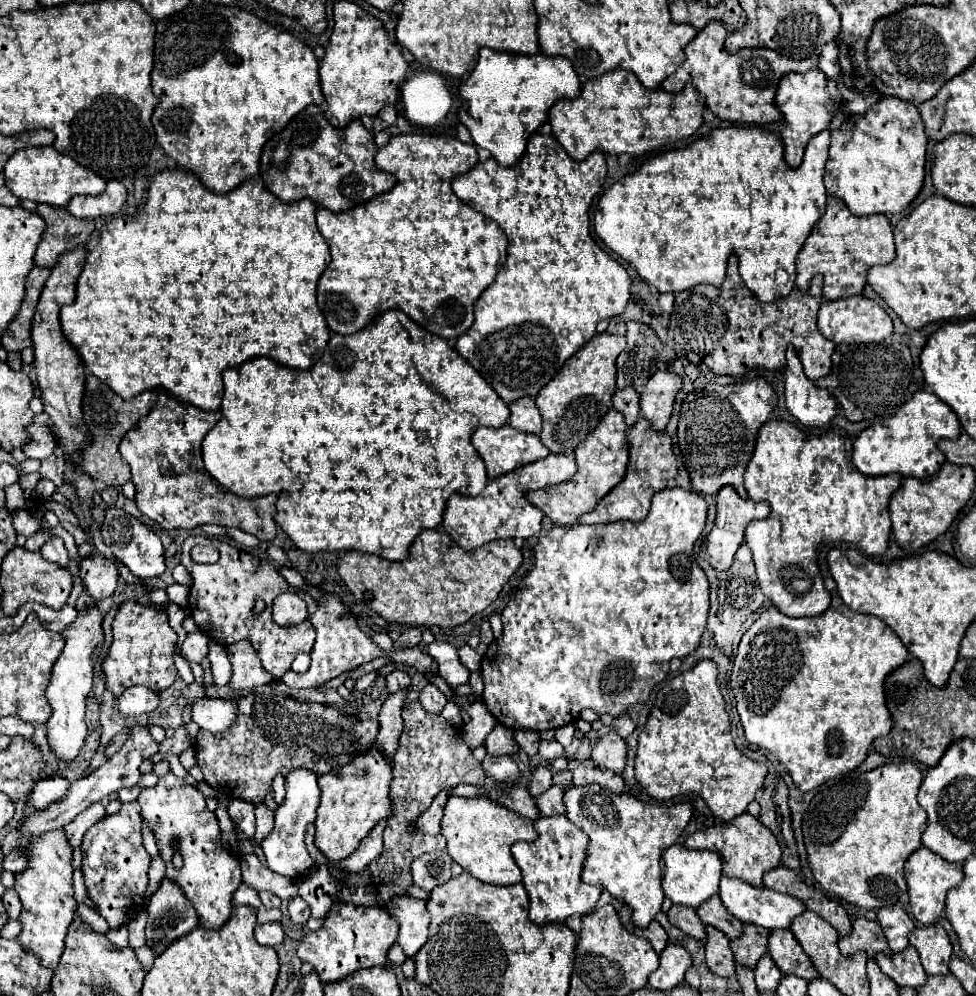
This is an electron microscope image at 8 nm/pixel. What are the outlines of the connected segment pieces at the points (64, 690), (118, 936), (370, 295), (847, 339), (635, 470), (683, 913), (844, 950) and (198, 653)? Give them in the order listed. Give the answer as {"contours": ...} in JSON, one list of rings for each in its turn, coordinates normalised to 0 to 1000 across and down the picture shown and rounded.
{"contours":[[[[91,610],[89,614],[79,618],[79,622],[75,624],[75,629],[71,633],[63,635],[67,639],[67,651],[54,669],[52,687],[48,691],[48,701],[54,711],[54,717],[48,723],[48,739],[50,739],[52,751],[65,765],[73,765],[75,761],[79,761],[79,757],[87,745],[87,739],[89,739],[87,701],[93,695],[97,659],[106,647],[103,624],[106,624],[106,616],[99,610]]],[[[124,930],[124,932],[120,932],[120,934],[112,934],[108,940],[110,940],[112,946],[118,948],[120,952],[128,952],[128,950],[130,950],[130,930]]],[[[409,135],[409,137],[403,137],[392,149],[388,149],[386,157],[384,157],[384,165],[390,171],[401,173],[401,175],[407,177],[407,185],[405,185],[403,191],[399,191],[394,195],[388,195],[386,199],[380,199],[376,205],[364,207],[362,211],[353,211],[353,213],[339,213],[339,211],[333,211],[333,209],[325,211],[325,227],[327,227],[327,233],[331,235],[331,239],[335,241],[337,253],[339,253],[339,265],[329,275],[327,285],[325,285],[325,303],[327,303],[327,309],[329,309],[331,317],[333,317],[333,321],[335,321],[335,327],[341,333],[345,333],[345,335],[362,335],[362,333],[370,331],[384,315],[388,315],[392,311],[401,311],[401,309],[415,313],[429,327],[433,327],[435,331],[440,331],[444,335],[450,335],[456,341],[468,339],[468,337],[472,337],[474,333],[478,333],[483,329],[483,325],[485,325],[485,305],[491,299],[491,295],[507,281],[507,277],[509,277],[509,273],[511,273],[511,269],[513,269],[513,265],[517,263],[517,257],[519,257],[519,239],[517,239],[515,231],[509,227],[509,223],[505,223],[503,219],[497,219],[493,213],[489,213],[481,205],[472,203],[466,197],[466,193],[462,191],[462,181],[468,175],[481,173],[489,165],[489,161],[491,159],[489,159],[487,145],[476,145],[476,143],[468,141],[468,139],[442,137],[442,135]]],[[[870,297],[862,301],[843,301],[837,317],[839,333],[856,345],[890,345],[905,343],[915,333],[915,323],[911,315],[892,299]]],[[[655,422],[644,434],[644,466],[640,480],[634,484],[632,490],[628,490],[622,498],[616,500],[612,510],[603,516],[597,516],[593,524],[597,526],[624,526],[632,522],[659,522],[667,512],[667,500],[679,492],[685,482],[694,478],[694,460],[688,452],[688,440],[681,434],[667,432],[663,422]]],[[[690,908],[688,914],[683,916],[685,924],[690,926],[690,930],[698,932],[702,938],[714,942],[714,944],[722,944],[724,942],[724,936],[722,936],[722,930],[720,926],[716,924],[714,916],[706,910],[696,910],[696,908]]],[[[878,922],[874,928],[872,940],[866,940],[860,944],[860,954],[864,960],[874,960],[878,956],[886,956],[888,962],[897,962],[901,956],[911,958],[911,950],[907,944],[907,938],[903,936],[903,930],[888,922]]],[[[202,633],[202,635],[192,637],[190,645],[185,647],[185,657],[194,665],[206,665],[212,659],[212,649],[214,649],[214,641]]]]}

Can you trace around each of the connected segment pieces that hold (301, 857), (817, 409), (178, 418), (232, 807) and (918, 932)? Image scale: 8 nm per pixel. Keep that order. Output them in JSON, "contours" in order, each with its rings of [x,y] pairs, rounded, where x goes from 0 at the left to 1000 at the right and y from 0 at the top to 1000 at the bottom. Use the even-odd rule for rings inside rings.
{"contours":[[[[313,771],[298,773],[292,779],[292,803],[282,813],[280,833],[267,845],[272,863],[274,863],[276,871],[284,878],[290,878],[296,882],[306,882],[321,869],[321,863],[313,851],[313,833],[317,827],[323,825],[323,817],[325,817],[325,809],[327,809],[327,801],[329,801],[325,781],[327,781],[325,777],[321,777],[319,773],[313,773]]],[[[806,347],[804,367],[804,406],[806,412],[825,428],[847,426],[858,412],[856,400],[845,390],[837,390],[825,376],[815,347]]],[[[167,398],[165,410],[159,408],[140,428],[136,428],[122,446],[126,462],[134,468],[136,486],[140,490],[138,504],[142,514],[165,526],[169,532],[200,530],[206,526],[224,526],[247,530],[265,542],[280,542],[284,536],[280,500],[251,502],[224,488],[208,470],[200,470],[198,446],[206,446],[208,438],[226,420],[222,414],[210,414],[183,400]]],[[[237,803],[233,815],[235,815],[237,823],[241,825],[241,829],[245,829],[255,841],[259,841],[259,837],[261,837],[259,807],[255,807],[255,805],[251,805],[251,803]]],[[[954,928],[948,932],[938,932],[931,938],[931,946],[933,950],[940,952],[944,960],[944,968],[950,978],[968,980],[972,976],[972,964],[976,958],[976,950],[966,930]]]]}

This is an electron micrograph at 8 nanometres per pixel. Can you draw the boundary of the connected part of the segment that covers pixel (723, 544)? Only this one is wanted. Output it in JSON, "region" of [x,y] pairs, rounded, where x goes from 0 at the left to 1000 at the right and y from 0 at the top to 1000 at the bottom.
{"region":[[[741,488],[735,494],[735,520],[733,520],[733,528],[731,532],[724,536],[724,540],[720,542],[718,550],[716,550],[716,560],[720,560],[722,564],[726,564],[731,570],[735,572],[745,572],[751,564],[751,558],[755,554],[755,550],[761,544],[761,536],[763,530],[769,522],[778,522],[778,520],[786,520],[790,514],[786,504],[772,504],[769,500],[759,500],[755,496],[755,492],[751,492],[751,488]]]}

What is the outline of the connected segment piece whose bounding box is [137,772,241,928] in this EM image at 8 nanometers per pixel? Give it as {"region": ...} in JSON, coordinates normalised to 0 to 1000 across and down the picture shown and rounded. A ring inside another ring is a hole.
{"region":[[[173,775],[161,785],[161,789],[144,793],[140,805],[144,807],[144,817],[161,841],[163,855],[171,869],[169,880],[188,892],[194,906],[200,910],[208,932],[226,932],[239,914],[237,900],[247,888],[247,871],[245,863],[228,853],[224,845],[224,825],[220,817],[212,813],[210,799],[200,789]],[[177,841],[183,843],[183,855],[188,859],[188,869],[183,873],[175,865]]]}

